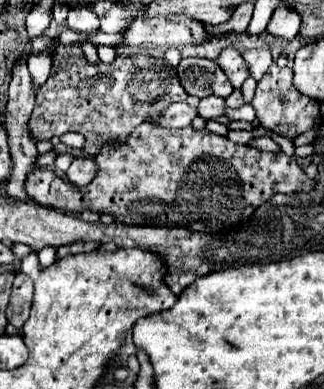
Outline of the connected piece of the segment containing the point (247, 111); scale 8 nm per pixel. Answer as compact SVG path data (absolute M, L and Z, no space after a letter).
M245 104L239 109L226 108L223 115L228 117L230 122L243 120L252 123L256 118L255 111L250 104Z

